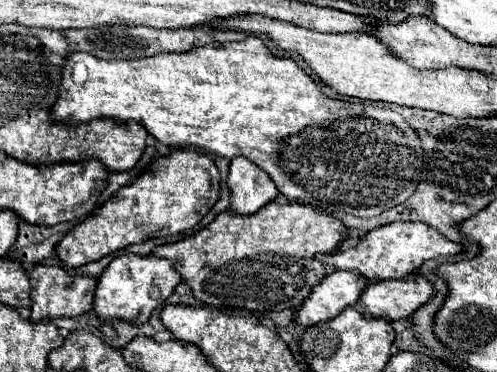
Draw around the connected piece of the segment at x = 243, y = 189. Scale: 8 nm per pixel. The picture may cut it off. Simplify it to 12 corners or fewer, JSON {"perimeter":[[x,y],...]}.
{"perimeter":[[234,158],[228,174],[230,206],[250,216],[278,196],[256,164]]}

